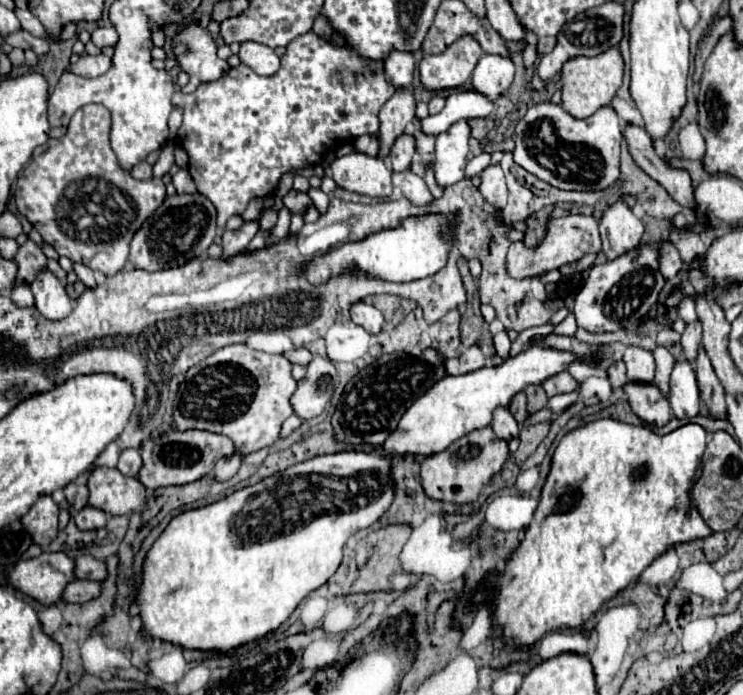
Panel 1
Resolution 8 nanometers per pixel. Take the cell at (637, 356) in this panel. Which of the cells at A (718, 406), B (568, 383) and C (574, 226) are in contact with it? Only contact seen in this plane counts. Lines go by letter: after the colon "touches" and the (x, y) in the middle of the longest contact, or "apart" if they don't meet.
A: apart
B: apart
C: apart

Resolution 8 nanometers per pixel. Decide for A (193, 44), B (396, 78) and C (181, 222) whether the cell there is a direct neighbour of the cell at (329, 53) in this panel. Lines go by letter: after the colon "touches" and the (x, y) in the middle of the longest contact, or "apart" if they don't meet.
A: touches (203, 82)
B: touches (386, 77)
C: touches (214, 208)

